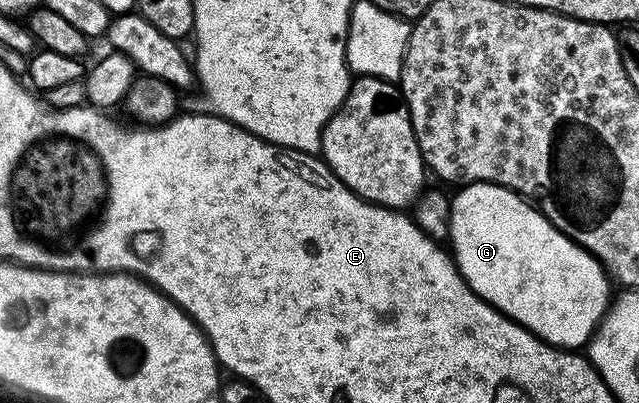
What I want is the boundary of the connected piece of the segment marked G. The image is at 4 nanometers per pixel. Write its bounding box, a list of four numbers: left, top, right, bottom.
[451,181,611,351]

